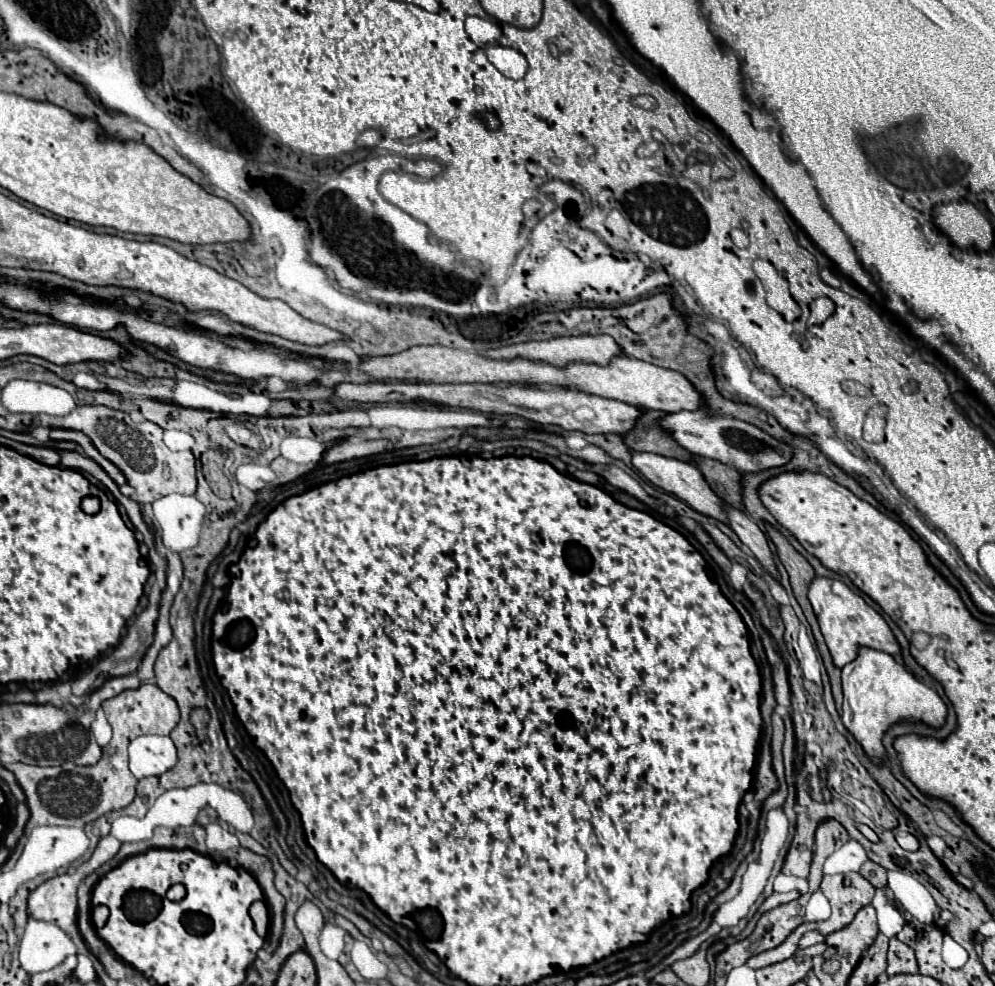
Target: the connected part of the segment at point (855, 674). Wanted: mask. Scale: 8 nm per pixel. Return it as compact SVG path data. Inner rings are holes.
M859 649L859 657L843 667L843 725L861 743L873 763L887 761L883 737L895 723L925 723L939 729L945 723L947 707L943 699L925 687L897 659L875 649Z

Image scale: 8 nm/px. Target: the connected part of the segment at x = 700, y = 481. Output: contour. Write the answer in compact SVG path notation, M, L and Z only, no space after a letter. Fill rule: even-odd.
M633 453L633 465L655 487L659 487L659 489L663 489L667 493L677 495L679 499L683 499L685 503L689 503L695 511L699 511L699 513L703 513L707 517L713 517L713 519L725 523L725 511L721 511L721 503L723 503L721 497L709 487L709 483L705 481L703 473L695 465L679 461L679 459L667 459L667 457L655 455L655 453Z

